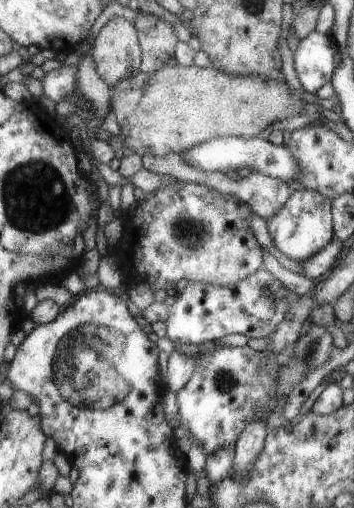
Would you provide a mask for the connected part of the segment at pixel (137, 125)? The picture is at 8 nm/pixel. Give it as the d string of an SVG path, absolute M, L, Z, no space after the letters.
M177 64L153 73L136 72L115 82L109 88L109 104L119 126L119 138L132 153L179 154L211 138L256 136L272 122L299 114L306 105L300 95L303 91L291 93L283 78L229 75L210 66Z

